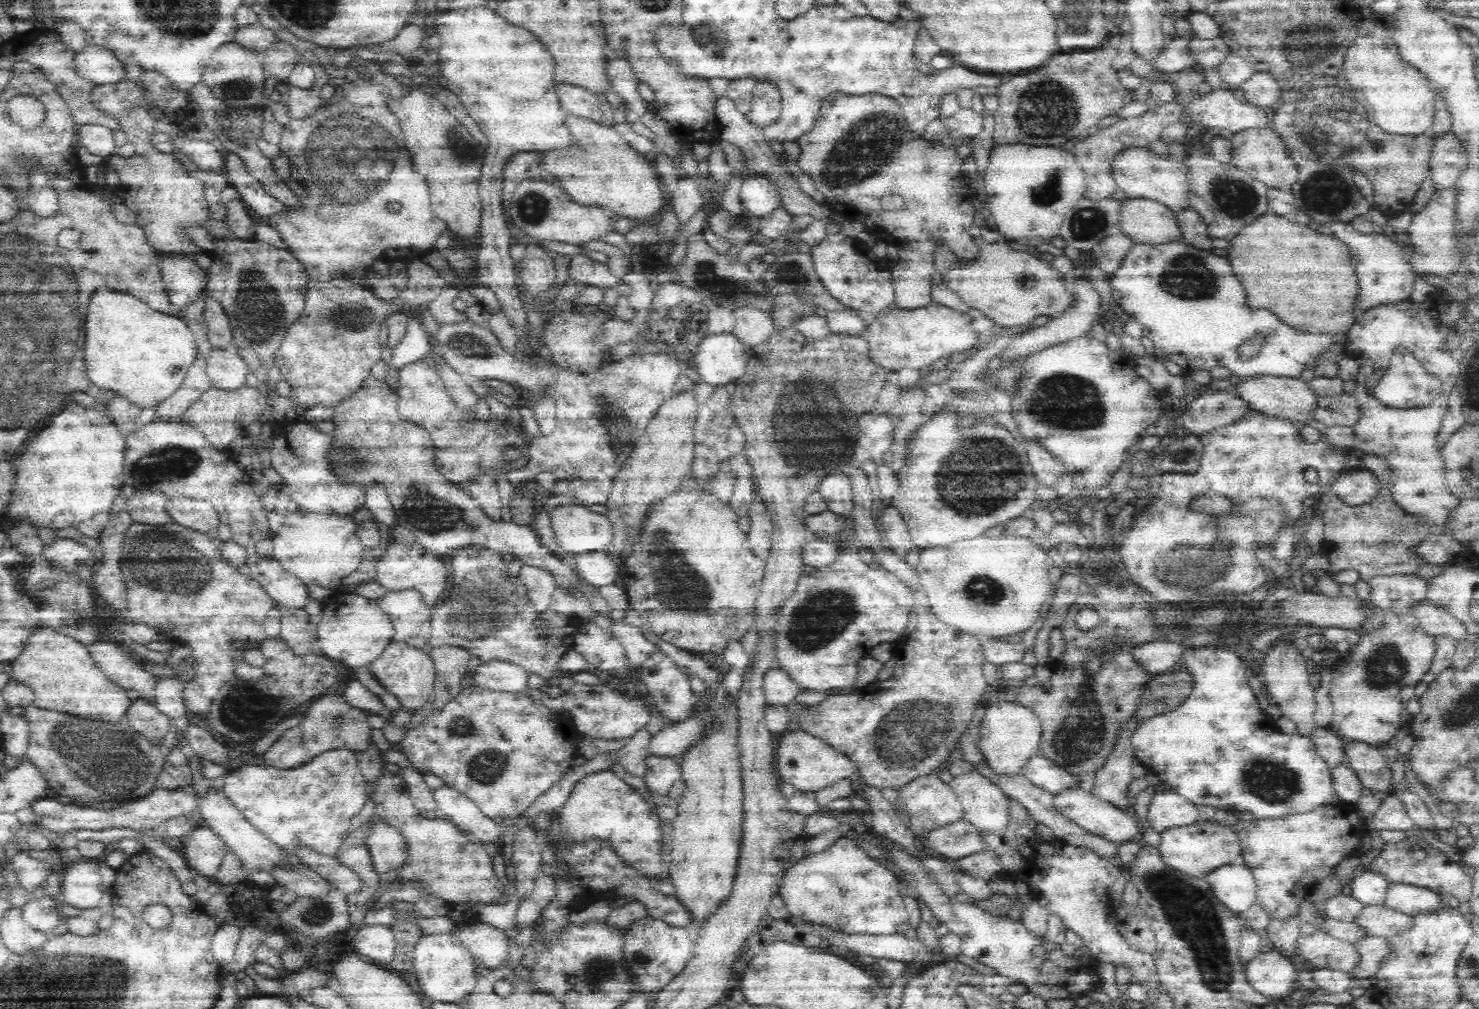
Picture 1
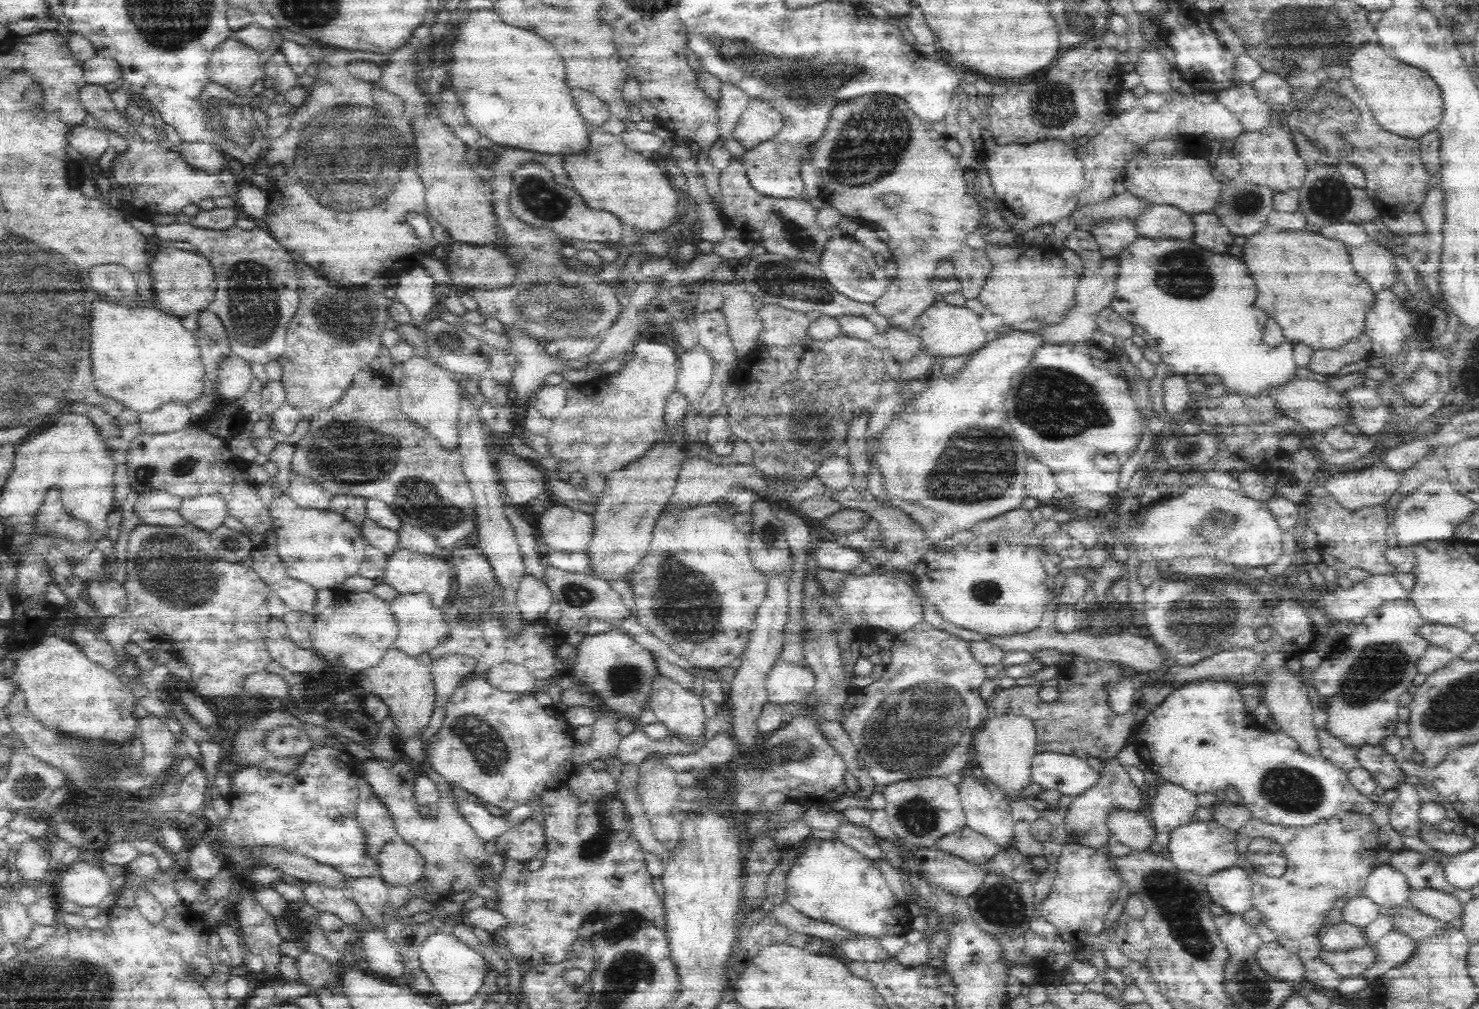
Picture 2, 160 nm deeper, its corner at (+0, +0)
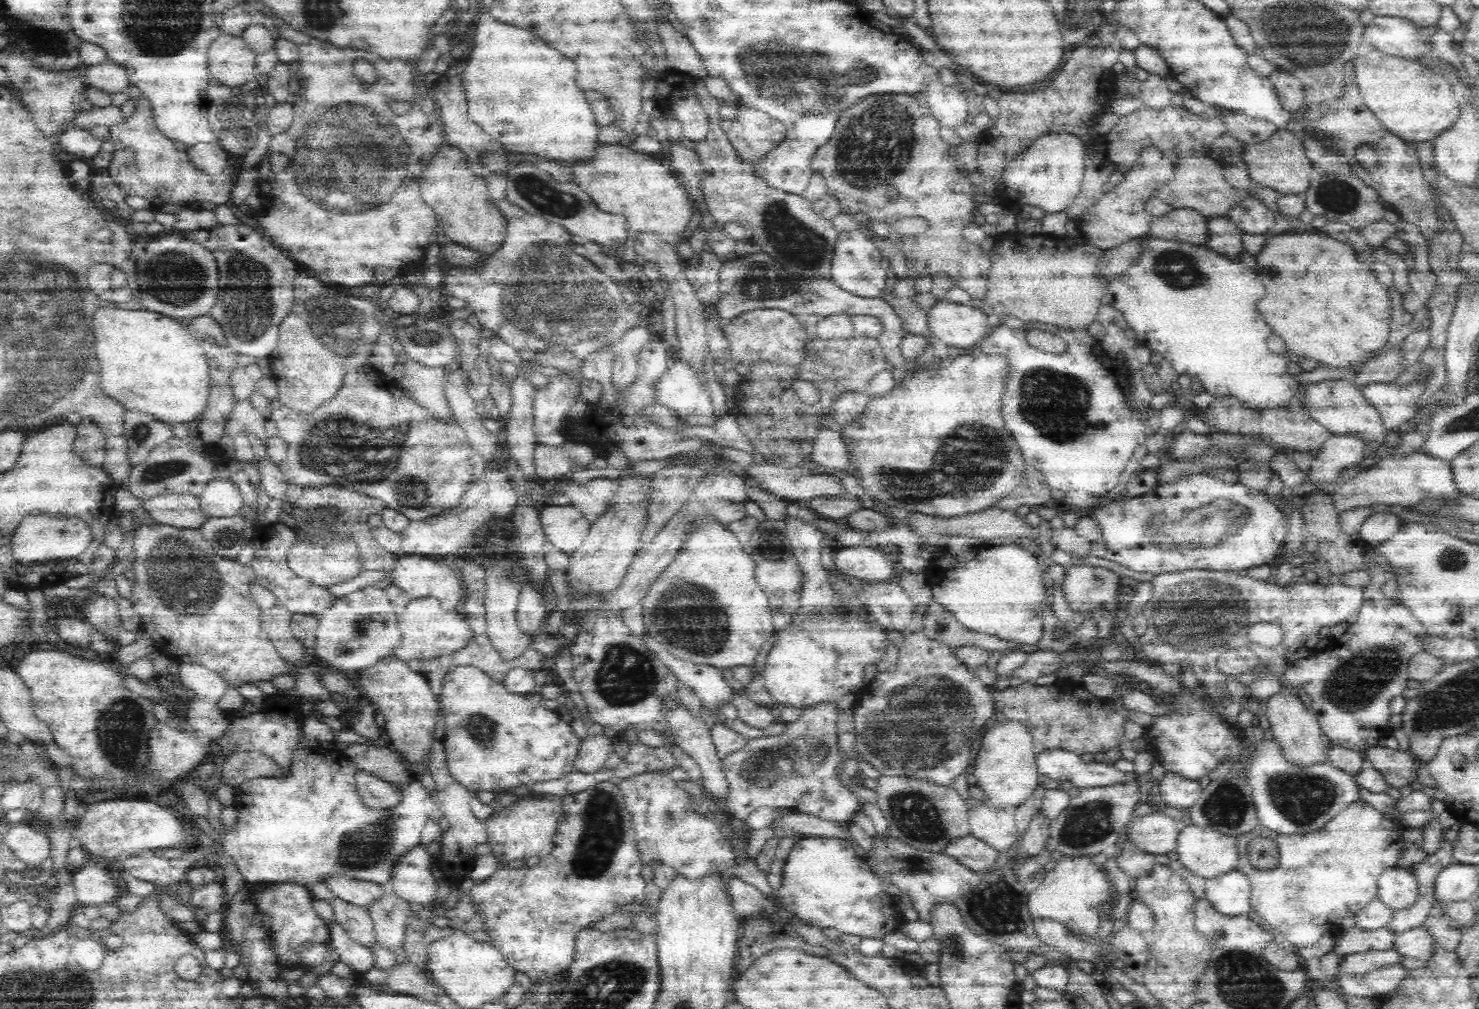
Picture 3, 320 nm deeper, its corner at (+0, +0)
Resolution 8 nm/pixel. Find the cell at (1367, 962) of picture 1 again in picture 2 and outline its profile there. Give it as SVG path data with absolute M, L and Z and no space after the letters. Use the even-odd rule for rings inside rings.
M1394 930L1382 936L1373 949L1376 953L1376 960L1361 974L1362 977L1371 981L1402 964L1410 957L1415 949L1415 941Z

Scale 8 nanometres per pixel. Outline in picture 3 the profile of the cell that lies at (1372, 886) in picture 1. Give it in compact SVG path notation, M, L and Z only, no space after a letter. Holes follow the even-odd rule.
M1402 867L1387 868L1378 875L1377 897L1390 910L1397 911L1412 906L1418 898L1418 881L1414 873Z

